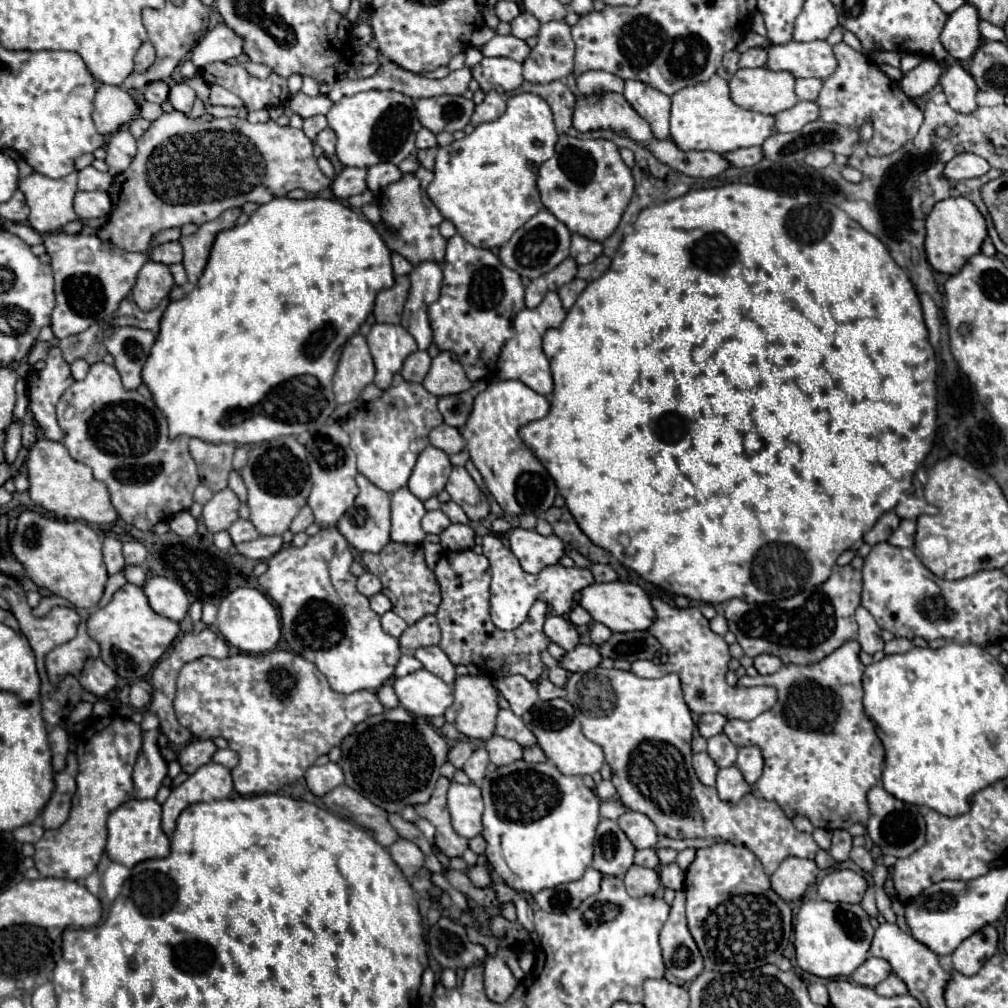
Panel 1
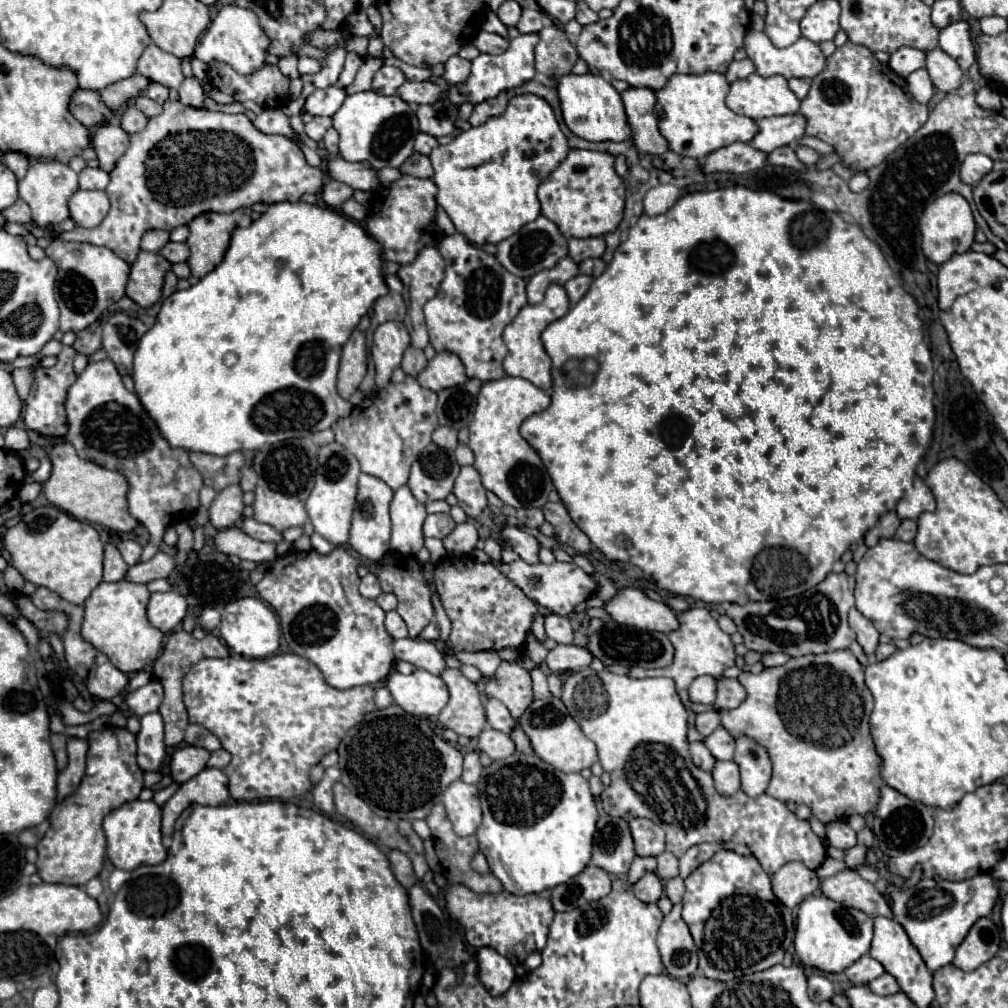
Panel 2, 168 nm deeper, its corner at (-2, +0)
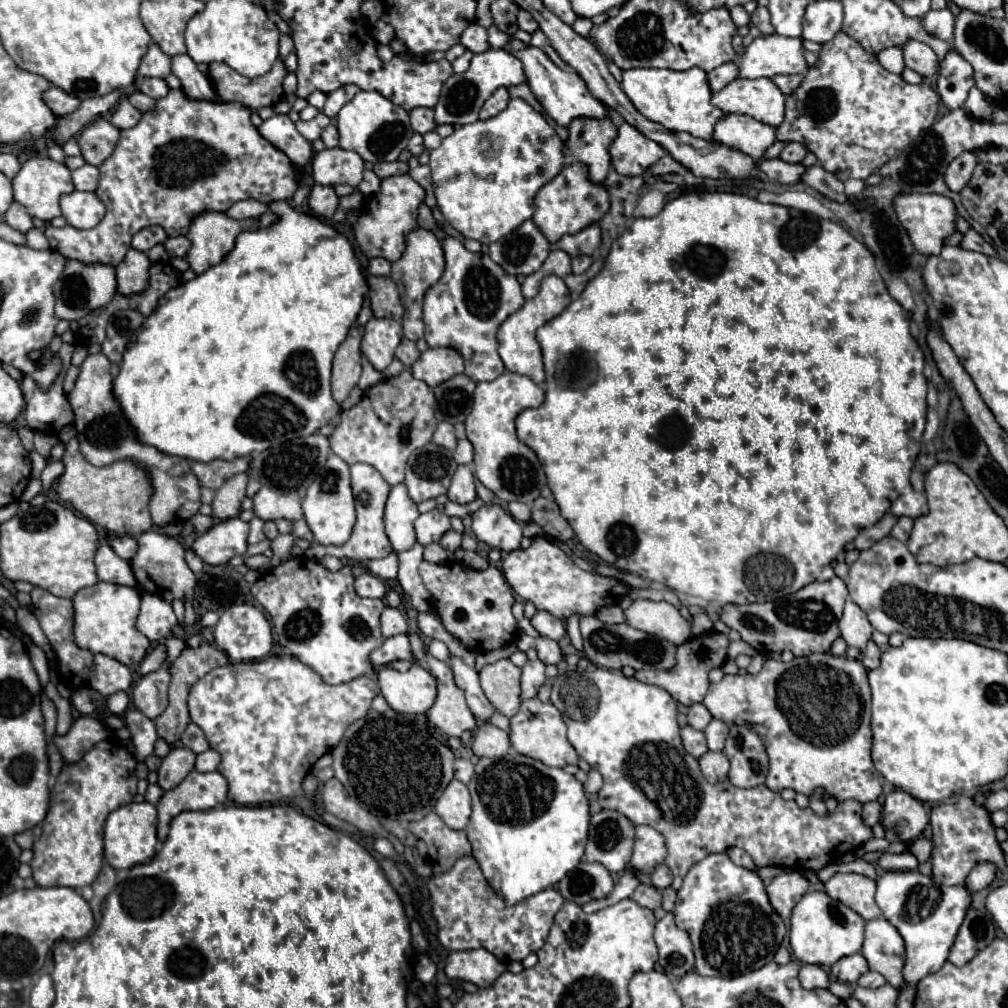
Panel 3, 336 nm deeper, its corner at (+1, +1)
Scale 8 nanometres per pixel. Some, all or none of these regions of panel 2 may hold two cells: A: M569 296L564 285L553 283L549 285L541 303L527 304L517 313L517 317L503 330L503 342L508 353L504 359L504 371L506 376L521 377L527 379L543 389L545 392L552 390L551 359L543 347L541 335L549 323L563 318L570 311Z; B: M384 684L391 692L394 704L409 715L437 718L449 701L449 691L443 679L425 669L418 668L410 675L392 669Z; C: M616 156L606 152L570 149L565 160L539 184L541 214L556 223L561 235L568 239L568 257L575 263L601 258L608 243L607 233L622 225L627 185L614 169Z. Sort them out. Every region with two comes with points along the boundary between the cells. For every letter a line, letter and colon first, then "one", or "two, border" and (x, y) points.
A: one
B: one
C: two, border (605, 237), (603, 235), (572, 237), (568, 240)

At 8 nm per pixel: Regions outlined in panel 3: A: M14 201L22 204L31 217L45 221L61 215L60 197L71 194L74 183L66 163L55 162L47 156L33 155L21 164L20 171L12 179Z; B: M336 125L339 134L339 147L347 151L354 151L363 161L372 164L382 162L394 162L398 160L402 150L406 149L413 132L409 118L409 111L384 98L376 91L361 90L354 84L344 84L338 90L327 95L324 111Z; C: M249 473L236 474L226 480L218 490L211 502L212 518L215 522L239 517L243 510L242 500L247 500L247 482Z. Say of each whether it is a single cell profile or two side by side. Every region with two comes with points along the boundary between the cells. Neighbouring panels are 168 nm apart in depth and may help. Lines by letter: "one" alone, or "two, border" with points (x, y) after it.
A: one
B: two, border (361, 90), (337, 112), (334, 121)
C: one

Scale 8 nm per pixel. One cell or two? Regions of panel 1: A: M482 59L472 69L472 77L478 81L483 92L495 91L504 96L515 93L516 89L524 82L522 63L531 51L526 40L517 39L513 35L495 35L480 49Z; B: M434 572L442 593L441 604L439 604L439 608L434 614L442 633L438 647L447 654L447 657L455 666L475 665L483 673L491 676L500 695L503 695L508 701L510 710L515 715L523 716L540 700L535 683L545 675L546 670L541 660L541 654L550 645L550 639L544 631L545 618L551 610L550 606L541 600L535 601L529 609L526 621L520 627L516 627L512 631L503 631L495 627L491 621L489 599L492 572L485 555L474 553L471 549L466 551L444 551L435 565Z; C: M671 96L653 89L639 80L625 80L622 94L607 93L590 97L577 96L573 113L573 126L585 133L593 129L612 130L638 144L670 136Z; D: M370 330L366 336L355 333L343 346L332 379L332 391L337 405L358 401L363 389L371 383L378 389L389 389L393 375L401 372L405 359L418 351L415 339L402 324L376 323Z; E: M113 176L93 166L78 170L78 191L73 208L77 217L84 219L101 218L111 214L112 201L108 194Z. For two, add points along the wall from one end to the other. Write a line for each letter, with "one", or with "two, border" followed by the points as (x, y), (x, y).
A: two, border (482, 58), (484, 56), (506, 56), (521, 63)
B: two, border (493, 678), (499, 675), (517, 673), (522, 674), (534, 683)
C: two, border (622, 93), (622, 96), (648, 122), (651, 133), (655, 138)
D: two, border (366, 336), (365, 339), (375, 370), (372, 382)
E: two, border (78, 190), (102, 190), (107, 192)

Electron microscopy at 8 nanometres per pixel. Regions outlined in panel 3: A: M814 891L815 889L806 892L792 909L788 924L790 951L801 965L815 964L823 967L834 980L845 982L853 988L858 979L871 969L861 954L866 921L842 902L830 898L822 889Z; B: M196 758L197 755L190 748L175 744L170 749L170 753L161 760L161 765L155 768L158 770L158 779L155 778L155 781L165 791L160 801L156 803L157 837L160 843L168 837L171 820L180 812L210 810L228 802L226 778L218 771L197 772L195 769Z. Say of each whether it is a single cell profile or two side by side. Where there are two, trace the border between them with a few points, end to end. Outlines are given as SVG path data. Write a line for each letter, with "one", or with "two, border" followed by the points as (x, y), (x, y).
A: two, border (860, 953), (852, 953), (841, 957), (829, 971)
B: two, border (194, 769), (174, 787), (165, 791)

